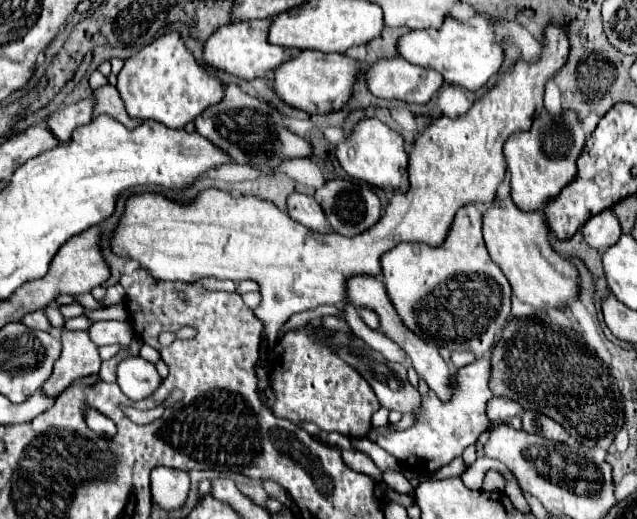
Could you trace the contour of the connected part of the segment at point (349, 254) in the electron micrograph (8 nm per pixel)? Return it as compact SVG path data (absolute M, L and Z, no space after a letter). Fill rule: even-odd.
M550 23L544 29L542 39L542 53L534 63L518 59L512 67L510 75L498 82L493 89L478 99L464 115L458 117L438 117L434 119L428 129L424 129L412 153L408 155L408 181L410 187L406 193L394 191L382 219L356 237L342 237L338 233L322 233L316 235L314 231L302 227L288 213L280 211L274 203L262 201L258 197L240 197L232 199L228 193L218 189L202 191L192 205L178 205L168 201L162 195L144 193L134 195L126 203L126 213L122 223L112 237L112 251L140 261L144 269L152 273L158 281L200 281L202 277L216 277L216 279L230 279L230 281L244 281L250 279L258 283L262 301L254 309L254 315L264 323L264 335L267 349L274 347L282 325L300 311L316 309L318 305L336 305L346 299L346 279L352 275L380 275L380 257L382 253L394 249L398 243L404 241L418 241L428 245L440 245L446 239L446 233L452 225L456 211L468 203L492 203L496 197L496 187L504 179L507 164L504 159L503 145L509 135L516 132L528 131L532 121L542 115L544 111L544 89L546 82L552 79L558 69L564 67L570 51L570 41L566 31Z

